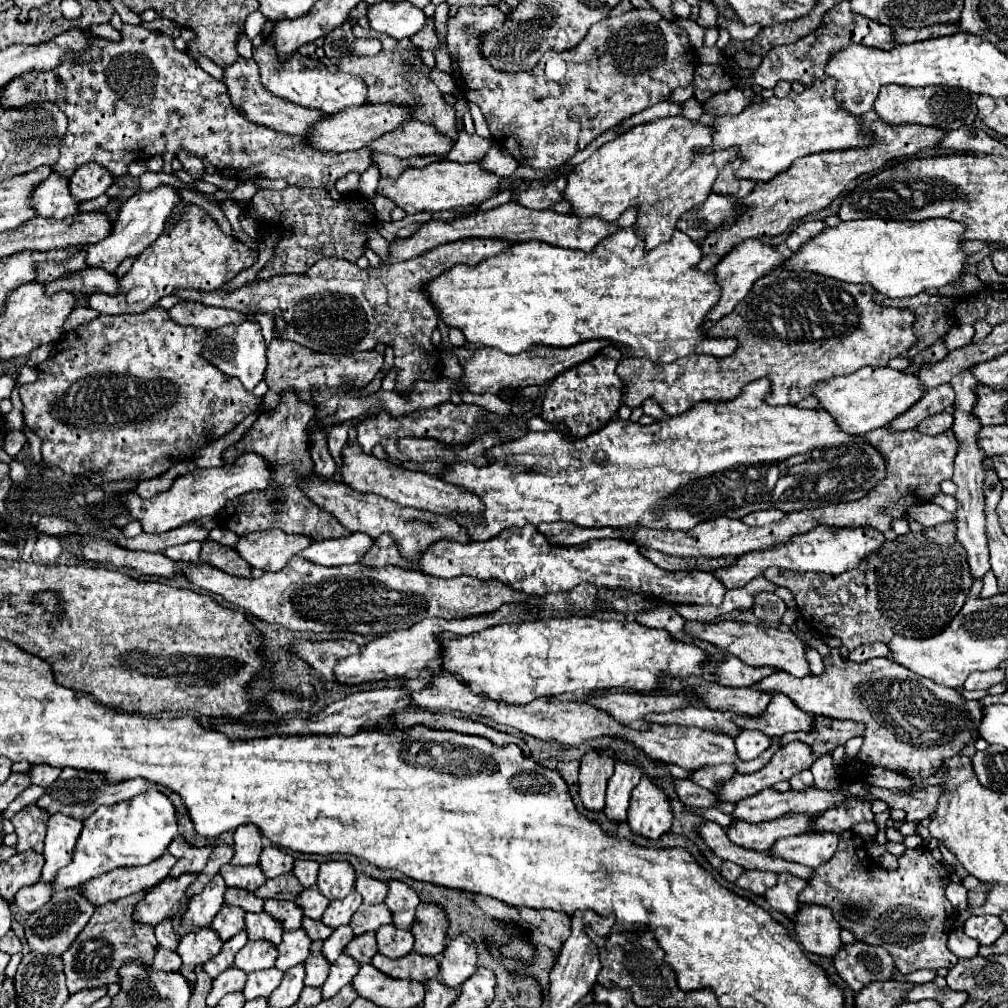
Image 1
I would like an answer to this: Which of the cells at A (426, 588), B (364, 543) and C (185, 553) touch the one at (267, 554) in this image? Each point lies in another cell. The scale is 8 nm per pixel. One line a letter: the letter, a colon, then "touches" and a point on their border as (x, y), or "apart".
A: touches (284, 566)
B: touches (305, 549)
C: apart

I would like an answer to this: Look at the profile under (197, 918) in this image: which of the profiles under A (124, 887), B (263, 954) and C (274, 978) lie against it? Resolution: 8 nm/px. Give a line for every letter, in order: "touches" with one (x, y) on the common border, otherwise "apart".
A: apart
B: apart
C: apart

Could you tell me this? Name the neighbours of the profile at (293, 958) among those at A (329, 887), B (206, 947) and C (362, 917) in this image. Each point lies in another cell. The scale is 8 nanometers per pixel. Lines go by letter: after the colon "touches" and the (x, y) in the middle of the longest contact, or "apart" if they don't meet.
A: apart
B: apart
C: apart

